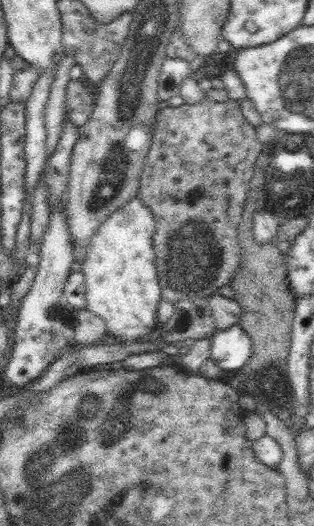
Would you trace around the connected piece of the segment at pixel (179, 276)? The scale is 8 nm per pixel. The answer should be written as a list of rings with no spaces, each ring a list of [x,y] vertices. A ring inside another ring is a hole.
[[[205,97],[197,104],[183,104],[181,107],[163,104],[157,113],[152,143],[146,153],[138,191],[138,197],[150,207],[155,218],[152,243],[163,300],[175,304],[187,298],[208,299],[232,281],[241,254],[238,227],[256,159],[263,151],[264,145],[257,139],[256,128],[245,120],[237,101],[217,103]]]

